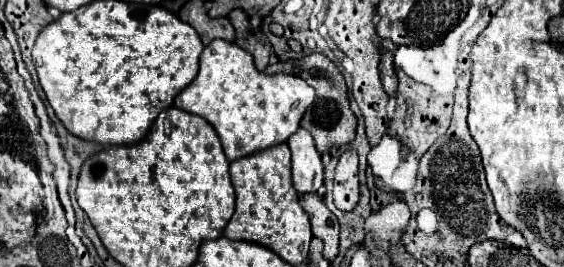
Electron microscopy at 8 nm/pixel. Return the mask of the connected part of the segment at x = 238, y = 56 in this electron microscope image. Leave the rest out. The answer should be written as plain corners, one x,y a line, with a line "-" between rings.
215,39
203,49
201,59
199,59
199,73
175,97
175,107
207,119
213,125
213,129
217,131
217,135
223,143
223,151
229,161
235,161
239,157
251,155
255,151
267,149
271,145
277,145
277,143
283,143
289,139
287,145
293,155
293,185
299,193
315,193
323,185
323,163
321,163
319,151
313,145
311,133
305,131
303,127
299,127
303,113
307,111
307,107
313,101
315,101
315,89
311,85
307,85
303,79
287,75
287,73
277,73
277,75
261,73
255,67
251,55
247,51
243,51
239,45
235,45
233,41
227,43
225,39

